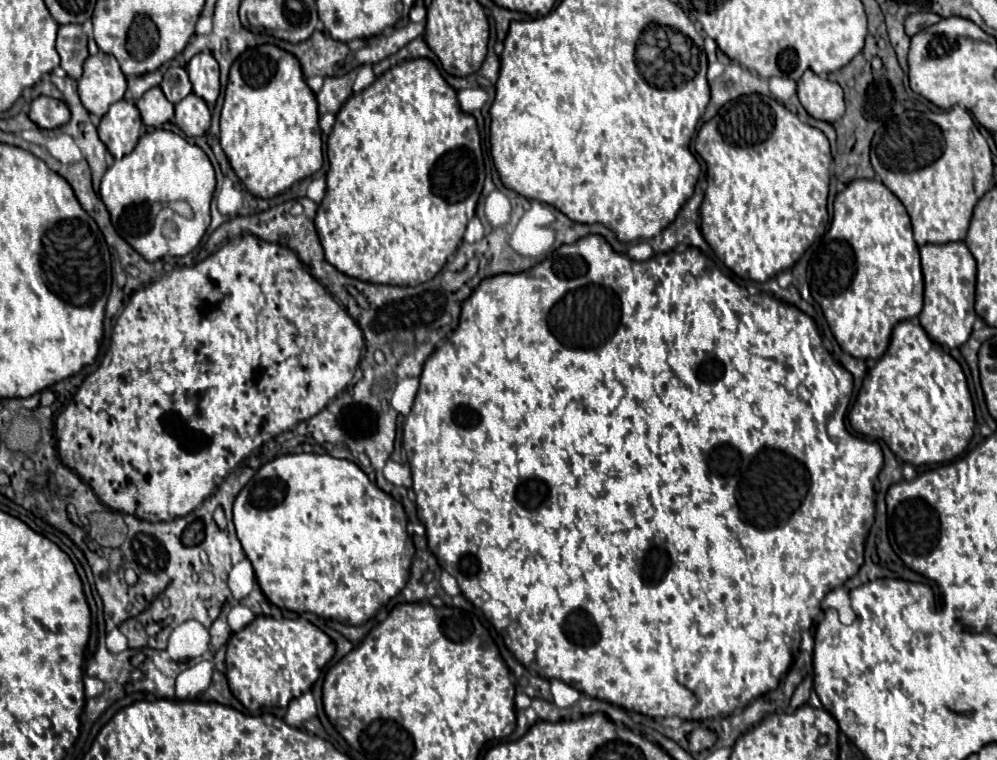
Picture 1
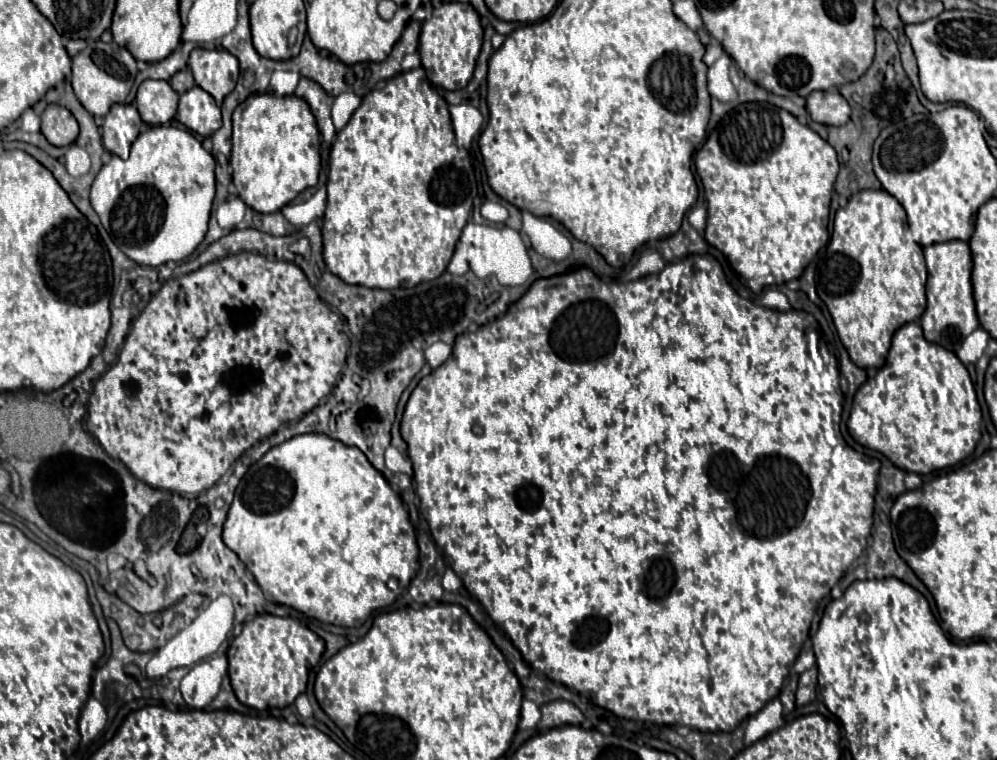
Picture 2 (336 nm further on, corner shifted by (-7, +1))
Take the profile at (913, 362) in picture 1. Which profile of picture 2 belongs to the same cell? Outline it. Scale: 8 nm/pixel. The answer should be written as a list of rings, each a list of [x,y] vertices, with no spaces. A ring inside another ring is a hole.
[[[909,322],[895,332],[885,366],[857,390],[847,428],[855,442],[881,452],[897,468],[925,476],[973,454],[981,438],[981,408],[961,360],[927,342],[921,326]]]

